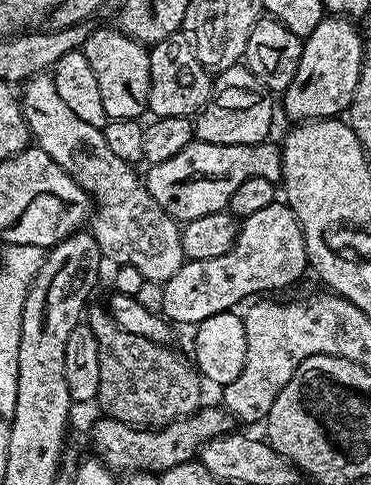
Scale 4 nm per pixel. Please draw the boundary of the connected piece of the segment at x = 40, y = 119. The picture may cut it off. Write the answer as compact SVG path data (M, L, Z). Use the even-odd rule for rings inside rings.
M52 75L32 76L24 82L21 89L23 89L19 92L21 112L25 116L36 147L43 149L55 162L59 162L59 166L63 166L63 170L67 170L67 174L71 174L75 183L95 201L96 207L97 204L101 207L98 212L96 209L91 231L97 239L102 257L106 261L113 260L114 265L135 266L135 270L139 270L139 274L143 274L146 280L164 282L171 279L180 270L181 265L186 263L181 245L182 225L157 205L156 198L149 193L139 172L137 176L138 169L132 164L123 162L123 158L118 158L112 150L107 150L104 131L83 122L83 118L79 118L79 114L75 114L75 110L71 110L71 106L67 106L63 98L59 98L59 90Z

